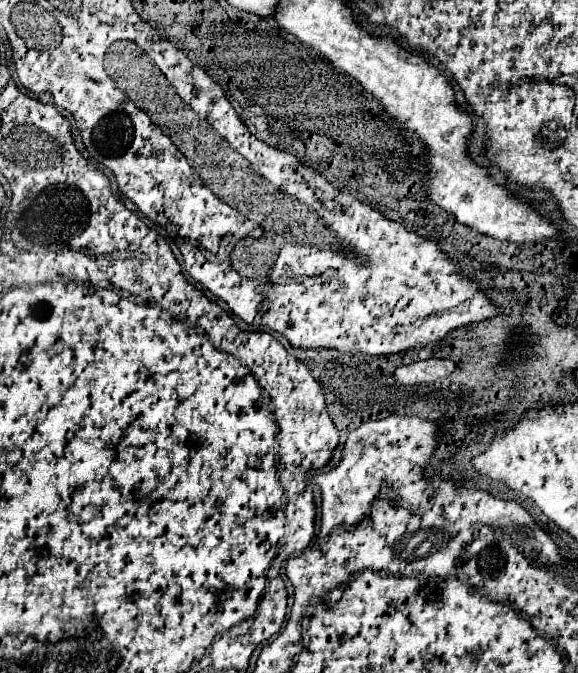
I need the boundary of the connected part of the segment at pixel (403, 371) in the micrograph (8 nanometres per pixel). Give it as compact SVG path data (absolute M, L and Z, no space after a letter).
M427 359L403 365L395 371L395 379L403 385L417 385L417 383L433 383L435 379L447 377L453 373L455 363L449 359Z

